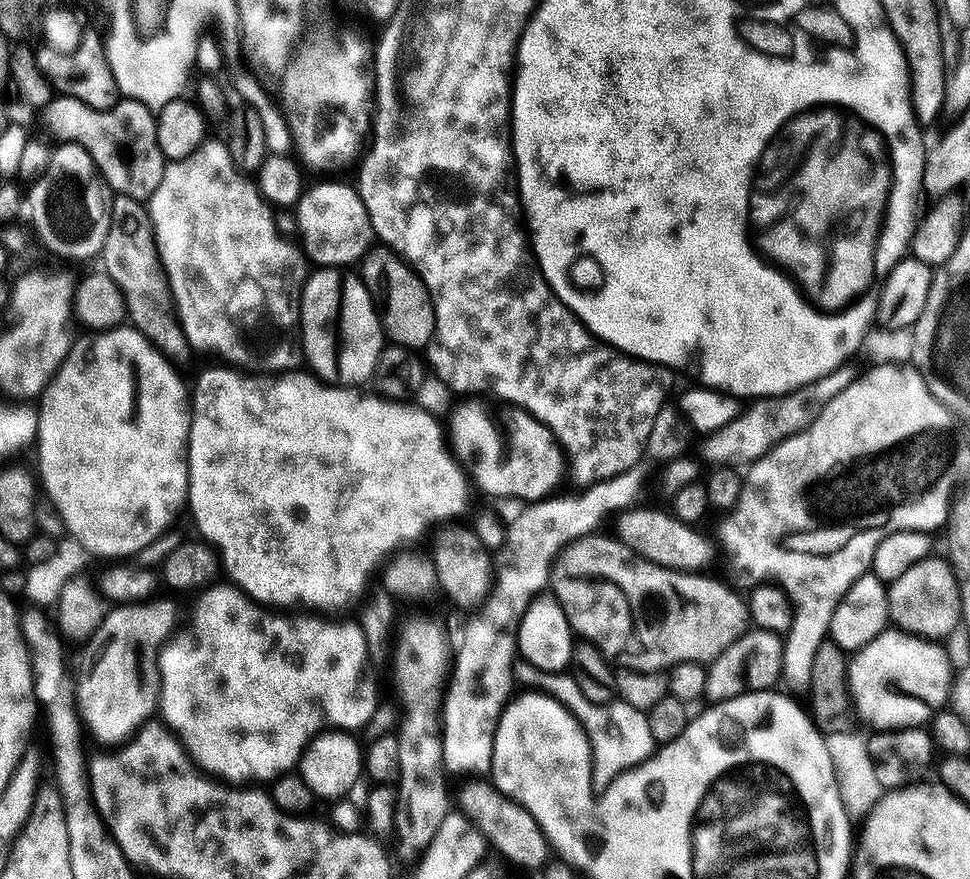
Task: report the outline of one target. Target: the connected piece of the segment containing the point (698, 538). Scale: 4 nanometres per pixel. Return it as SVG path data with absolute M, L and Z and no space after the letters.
M625 508L615 517L615 539L621 540L626 547L634 550L642 558L654 562L663 568L672 568L676 572L699 573L712 560L714 544L707 540L699 531L699 527L684 524L671 511L659 512L656 508Z

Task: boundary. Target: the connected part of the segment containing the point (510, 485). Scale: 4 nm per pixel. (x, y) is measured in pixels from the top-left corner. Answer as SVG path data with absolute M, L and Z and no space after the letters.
M464 400L451 409L446 436L452 455L460 461L469 481L492 496L517 496L520 502L551 497L560 484L560 475L566 472L566 457L560 443L544 423L523 408L492 404Z

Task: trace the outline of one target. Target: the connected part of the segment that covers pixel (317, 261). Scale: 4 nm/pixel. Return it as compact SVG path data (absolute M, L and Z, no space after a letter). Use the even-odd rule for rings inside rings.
M316 184L305 187L294 206L296 231L302 251L316 266L339 268L363 261L374 244L372 223L359 191L348 184ZM304 243L304 244L303 244ZM356 260L356 261L355 261Z

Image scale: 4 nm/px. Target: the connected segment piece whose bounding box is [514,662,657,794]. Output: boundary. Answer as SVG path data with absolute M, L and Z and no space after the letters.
M517 663L514 676L532 690L539 690L555 698L562 706L572 712L572 716L584 728L584 733L592 751L592 790L599 794L607 790L610 782L618 778L628 768L641 764L643 760L653 755L657 747L656 739L650 734L650 722L647 715L639 712L634 706L624 703L619 698L613 698L607 704L590 702L586 694L578 686L575 676L567 671L543 672L533 664Z

